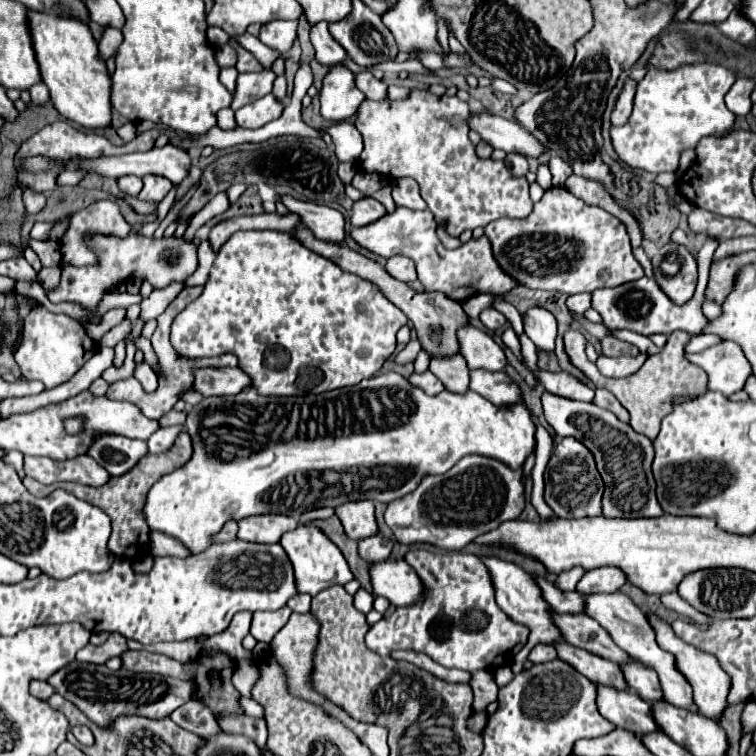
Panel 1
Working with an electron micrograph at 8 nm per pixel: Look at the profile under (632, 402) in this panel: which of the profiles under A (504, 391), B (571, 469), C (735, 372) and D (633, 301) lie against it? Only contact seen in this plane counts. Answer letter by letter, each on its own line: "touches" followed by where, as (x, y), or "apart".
A: apart
B: apart
C: touches (701, 368)
D: touches (681, 330)

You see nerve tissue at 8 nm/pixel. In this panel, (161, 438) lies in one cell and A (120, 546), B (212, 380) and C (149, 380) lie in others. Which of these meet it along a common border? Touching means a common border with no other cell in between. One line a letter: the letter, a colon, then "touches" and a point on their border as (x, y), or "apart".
A: touches (170, 448)
B: apart
C: apart

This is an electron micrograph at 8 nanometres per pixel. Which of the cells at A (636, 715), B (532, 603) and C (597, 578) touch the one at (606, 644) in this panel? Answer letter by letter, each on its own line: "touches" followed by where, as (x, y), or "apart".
A: apart
B: touches (557, 626)
C: apart

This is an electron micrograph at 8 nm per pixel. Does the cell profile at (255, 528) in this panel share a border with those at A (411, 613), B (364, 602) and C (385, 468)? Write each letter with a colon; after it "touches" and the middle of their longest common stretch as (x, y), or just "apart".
A: apart
B: apart
C: touches (268, 513)

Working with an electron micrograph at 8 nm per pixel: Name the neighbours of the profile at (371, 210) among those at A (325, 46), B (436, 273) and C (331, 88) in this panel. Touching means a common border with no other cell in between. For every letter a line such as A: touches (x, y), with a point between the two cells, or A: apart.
A: apart
B: touches (370, 222)
C: apart

